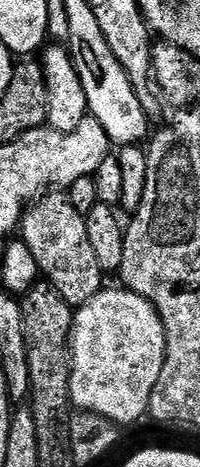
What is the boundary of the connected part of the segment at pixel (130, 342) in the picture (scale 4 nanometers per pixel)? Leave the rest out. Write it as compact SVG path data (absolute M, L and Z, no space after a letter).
M122 286L104 287L89 302L78 305L71 322L71 402L76 409L109 418L114 424L135 424L148 415L151 395L167 357L165 326L145 298Z

